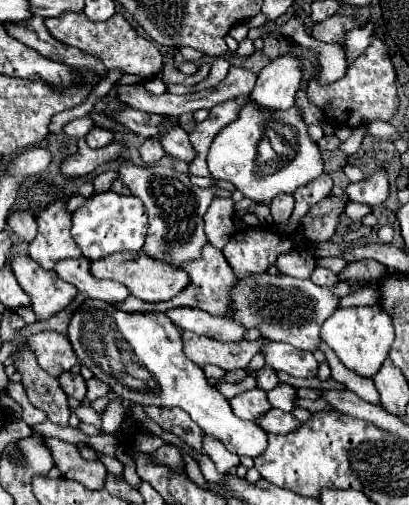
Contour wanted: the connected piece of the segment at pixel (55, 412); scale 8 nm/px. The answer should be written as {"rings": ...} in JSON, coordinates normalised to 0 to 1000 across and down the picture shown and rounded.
{"rings":[[[59,685],[44,701],[39,701],[39,721],[44,721],[44,737],[54,741],[54,760],[68,776],[73,796],[108,812],[117,820],[117,832],[161,844],[166,840],[166,824],[171,824],[171,804],[166,804],[166,788],[156,780],[156,772],[142,764],[142,752],[127,749],[122,741],[112,741],[78,693],[68,685]]]}

